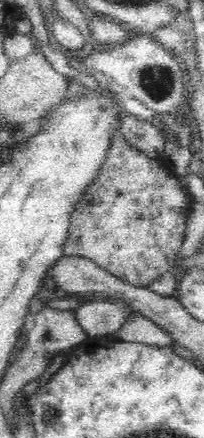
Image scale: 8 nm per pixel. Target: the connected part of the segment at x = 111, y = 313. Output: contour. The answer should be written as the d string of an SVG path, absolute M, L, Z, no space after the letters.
M107 299L105 301L83 302L75 315L89 338L103 337L125 327L127 319L136 311L126 302Z

